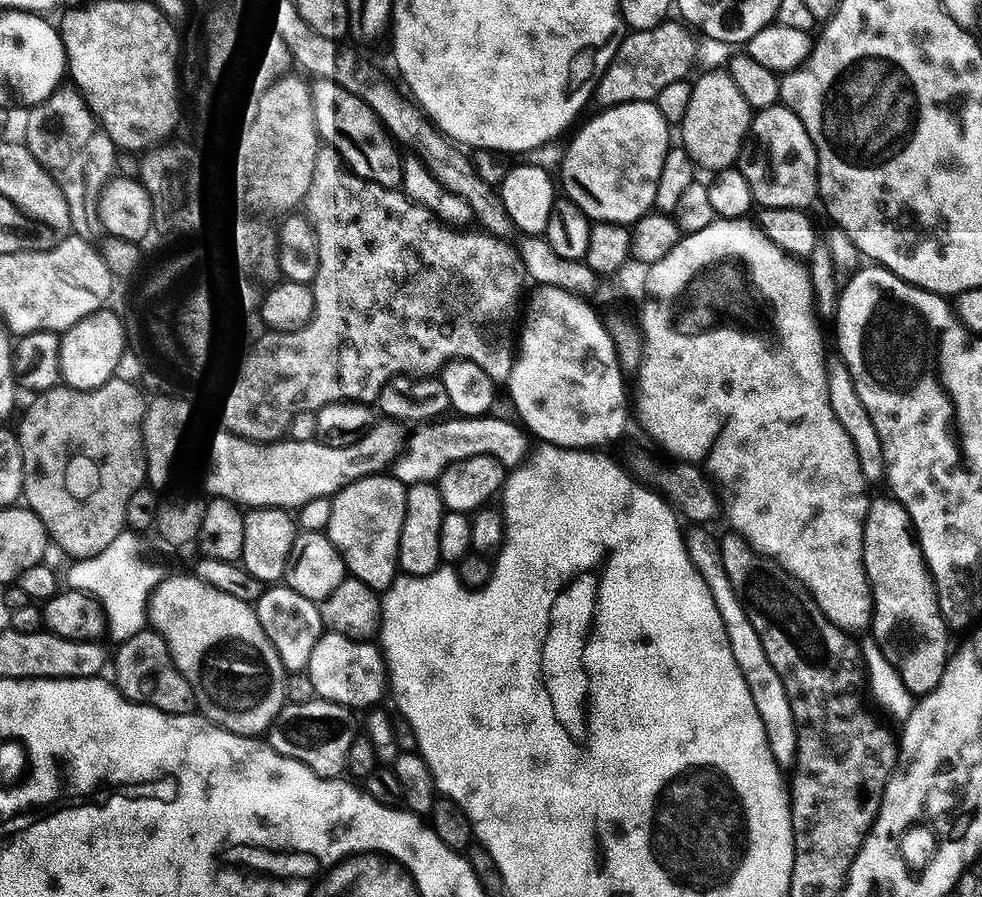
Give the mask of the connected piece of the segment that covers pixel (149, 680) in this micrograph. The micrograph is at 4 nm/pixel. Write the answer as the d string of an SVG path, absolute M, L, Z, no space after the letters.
M145 630L134 634L134 638L119 641L117 652L114 652L114 683L127 700L135 704L152 704L158 710L175 716L189 715L197 707L198 696L182 674L172 658L168 642L155 630Z

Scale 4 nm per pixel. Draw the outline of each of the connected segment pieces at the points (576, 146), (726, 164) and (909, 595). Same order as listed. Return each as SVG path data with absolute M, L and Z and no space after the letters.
M650 100L613 104L600 111L604 112L598 113L593 120L585 119L579 125L580 133L569 142L564 161L560 164L558 184L563 195L573 200L588 215L589 220L632 226L656 208L658 180L662 178L662 168L670 147L670 125L666 118L662 118L662 110L658 110L658 106Z
M723 67L702 73L691 85L690 106L678 126L679 143L690 154L697 169L709 168L709 173L715 174L733 167L741 159L740 151L744 148L744 139L749 139L754 109L743 97L731 73Z
M895 498L887 499L873 499L864 519L864 565L872 587L870 636L896 667L906 690L919 698L938 686L948 665L950 629L940 613L936 585L920 553L910 518Z

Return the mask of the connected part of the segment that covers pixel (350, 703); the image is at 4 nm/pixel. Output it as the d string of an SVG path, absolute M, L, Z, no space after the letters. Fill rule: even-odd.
M325 631L314 646L314 654L306 669L310 682L314 682L317 697L341 704L353 710L371 709L389 691L389 668L383 651L375 643L351 640L337 632ZM372 704L372 705L371 705Z

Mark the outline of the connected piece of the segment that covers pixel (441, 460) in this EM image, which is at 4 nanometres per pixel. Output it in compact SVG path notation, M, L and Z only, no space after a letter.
M496 415L460 416L454 418L456 420L444 418L439 422L429 422L417 427L413 431L416 433L409 440L407 437L402 451L391 465L391 475L396 476L407 486L431 484L439 481L453 464L479 456L494 458L505 470L519 468L530 456L529 433L515 419L503 420Z

